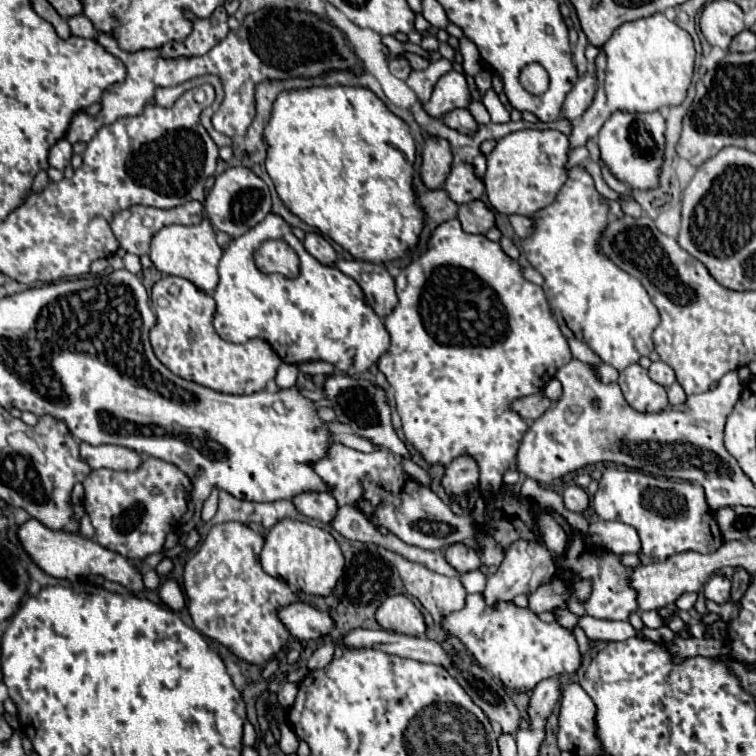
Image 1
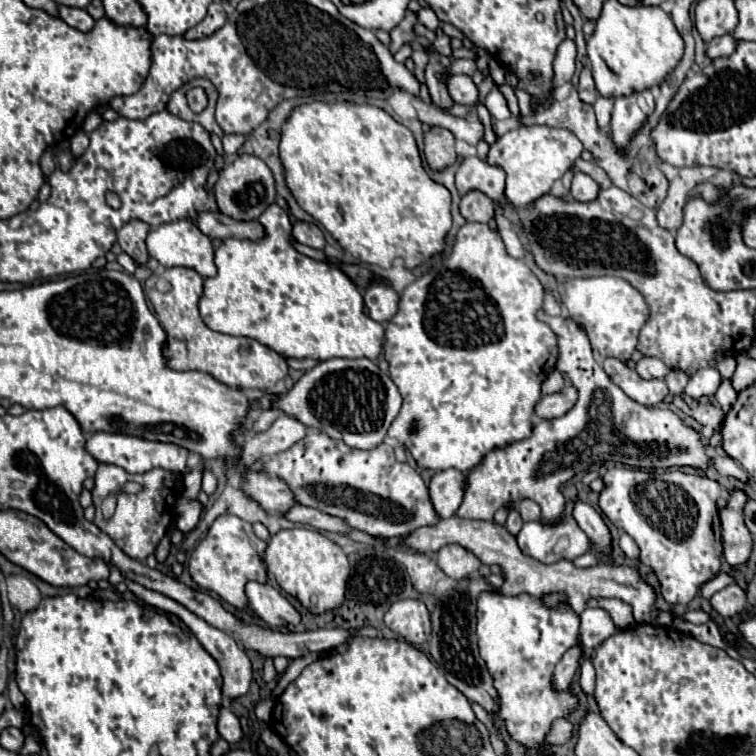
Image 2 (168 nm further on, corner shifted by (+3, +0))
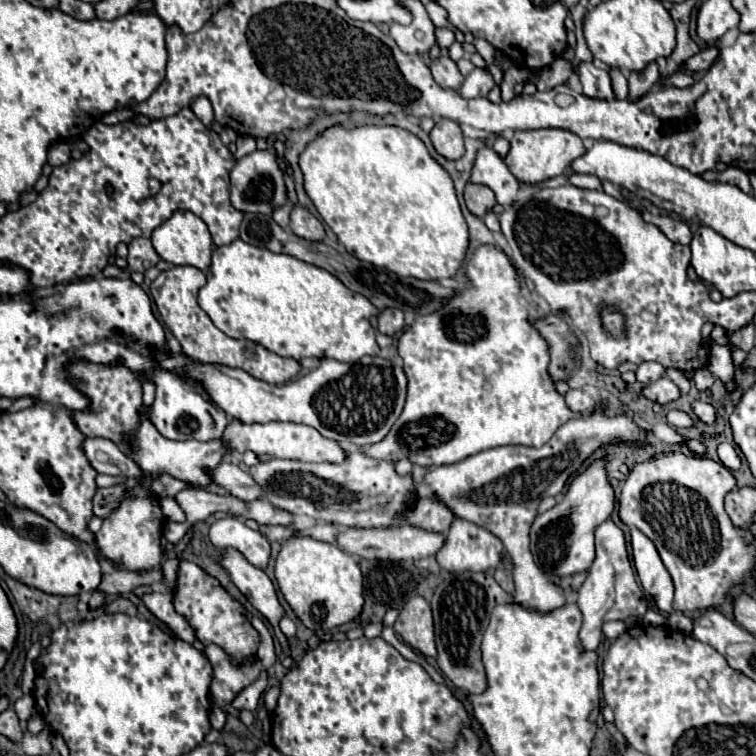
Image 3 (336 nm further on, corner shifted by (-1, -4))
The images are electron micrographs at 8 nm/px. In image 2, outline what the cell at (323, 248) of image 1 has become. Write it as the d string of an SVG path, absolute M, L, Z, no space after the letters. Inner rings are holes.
M295 221L293 223L293 237L303 243L309 245L313 249L323 249L325 247L325 237L323 231L315 225L315 223L307 223L307 221Z

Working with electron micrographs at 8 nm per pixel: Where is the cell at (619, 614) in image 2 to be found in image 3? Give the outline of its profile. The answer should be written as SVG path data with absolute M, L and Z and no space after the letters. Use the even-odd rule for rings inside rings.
M607 621L605 625L603 625L603 633L605 633L605 637L607 639L617 639L621 633L625 633L625 629L627 629L627 625L623 623L623 621Z

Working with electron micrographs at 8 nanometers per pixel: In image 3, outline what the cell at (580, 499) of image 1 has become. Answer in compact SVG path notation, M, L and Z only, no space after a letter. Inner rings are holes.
M603 521L595 529L595 561L589 569L589 577L585 579L583 587L579 589L577 595L577 605L583 613L583 627L579 633L581 645L585 651L595 651L597 645L601 643L601 627L605 621L611 619L629 619L629 617L643 617L645 611L649 609L649 603L643 597L643 591L639 589L635 581L635 573L631 569L629 557L627 557L627 547L625 547L625 537L623 531L611 521Z

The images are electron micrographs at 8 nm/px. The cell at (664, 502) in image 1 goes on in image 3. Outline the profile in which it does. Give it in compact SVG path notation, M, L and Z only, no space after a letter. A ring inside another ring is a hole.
M683 453L663 455L653 461L635 465L621 485L621 493L617 497L619 519L629 527L637 527L657 547L659 557L675 583L675 611L695 611L719 605L727 589L749 575L755 565L755 547L743 541L743 531L733 527L723 509L725 495L735 487L735 479L725 465L709 457L687 457Z

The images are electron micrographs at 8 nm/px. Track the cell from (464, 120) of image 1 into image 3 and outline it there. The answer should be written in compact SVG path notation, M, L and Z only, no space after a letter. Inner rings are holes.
M439 57L439 59L431 61L429 69L431 69L431 73L433 73L435 83L439 83L439 87L459 91L461 83L463 83L463 75L459 73L457 65L455 65L449 57Z

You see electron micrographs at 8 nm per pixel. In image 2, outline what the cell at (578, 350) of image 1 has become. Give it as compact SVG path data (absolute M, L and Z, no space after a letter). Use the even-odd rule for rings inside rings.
M605 359L603 361L603 369L607 371L609 379L623 389L623 393L627 397L631 397L633 401L645 405L645 407L653 407L657 403L661 403L669 389L667 389L667 383L663 379L641 379L637 375L635 369L629 369L625 363L621 363L619 359Z

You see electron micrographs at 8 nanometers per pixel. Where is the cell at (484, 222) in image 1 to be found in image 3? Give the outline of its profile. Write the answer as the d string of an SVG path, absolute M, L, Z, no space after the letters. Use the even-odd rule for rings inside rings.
M467 183L467 187L465 187L465 205L473 215L483 219L493 209L495 203L497 203L495 195L489 187Z

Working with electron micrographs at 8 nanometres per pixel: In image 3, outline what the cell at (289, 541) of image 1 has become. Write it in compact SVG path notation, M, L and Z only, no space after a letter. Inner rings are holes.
M293 537L281 545L275 561L277 585L307 629L333 629L349 623L363 607L363 577L353 557L337 545L313 537Z

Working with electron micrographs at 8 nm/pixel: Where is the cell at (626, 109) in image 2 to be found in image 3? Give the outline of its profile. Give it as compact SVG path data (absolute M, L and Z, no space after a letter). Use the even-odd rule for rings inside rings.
M651 63L651 67L647 67L647 71L641 73L629 73L627 77L629 81L629 101L639 101L643 95L647 95L659 81L659 71L657 71L657 63Z

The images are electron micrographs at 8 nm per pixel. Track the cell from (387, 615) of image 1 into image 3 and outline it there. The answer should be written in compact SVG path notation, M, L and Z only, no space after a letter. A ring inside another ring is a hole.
M413 597L409 599L395 625L395 633L401 635L401 639L417 649L425 657L435 657L435 637L433 637L433 617L431 617L431 607L423 597Z

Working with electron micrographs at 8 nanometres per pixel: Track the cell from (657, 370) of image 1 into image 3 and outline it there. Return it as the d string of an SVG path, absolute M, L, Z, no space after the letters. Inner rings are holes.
M653 361L641 363L637 369L637 381L641 381L641 383L657 381L657 379L665 377L665 371L667 371L667 367L663 367L661 363L653 363Z

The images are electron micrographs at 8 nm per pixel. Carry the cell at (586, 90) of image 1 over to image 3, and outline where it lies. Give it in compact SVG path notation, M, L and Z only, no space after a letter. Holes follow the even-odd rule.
M581 63L579 65L579 79L583 85L583 95L587 95L591 99L603 99L603 101L613 99L609 71L597 69L593 63Z

